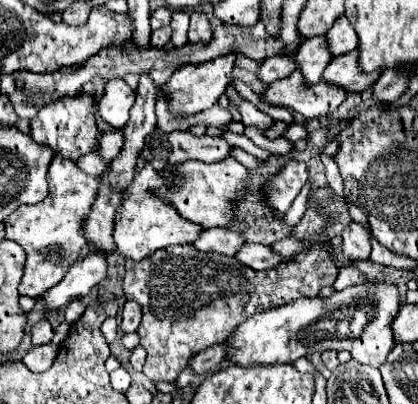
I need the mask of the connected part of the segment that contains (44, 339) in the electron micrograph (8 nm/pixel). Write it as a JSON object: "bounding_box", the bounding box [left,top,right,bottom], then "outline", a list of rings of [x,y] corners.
{"bounding_box":[31,320,53,346],"outline":[[[41,320],[33,326],[31,330],[31,340],[33,340],[33,346],[43,346],[43,344],[49,344],[51,338],[53,338],[53,328],[47,320]]]}

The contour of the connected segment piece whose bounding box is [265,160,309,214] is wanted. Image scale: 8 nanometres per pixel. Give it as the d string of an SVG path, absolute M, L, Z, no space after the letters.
M297 160L287 162L287 166L265 188L269 206L277 214L285 214L291 208L299 190L305 186L307 178L309 178L309 172L305 162L297 162Z

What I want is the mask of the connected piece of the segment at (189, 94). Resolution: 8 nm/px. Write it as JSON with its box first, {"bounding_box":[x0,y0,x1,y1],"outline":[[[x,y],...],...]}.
{"bounding_box":[163,54,237,116],"outline":[[[227,54],[215,60],[209,60],[205,64],[187,64],[185,68],[179,68],[163,88],[163,94],[171,98],[169,112],[175,116],[181,116],[181,114],[197,114],[211,108],[225,92],[227,84],[231,82],[231,70],[235,66],[235,60],[237,60],[237,54]]]}

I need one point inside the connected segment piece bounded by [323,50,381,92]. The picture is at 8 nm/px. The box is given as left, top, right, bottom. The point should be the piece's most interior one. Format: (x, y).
(344, 70)

